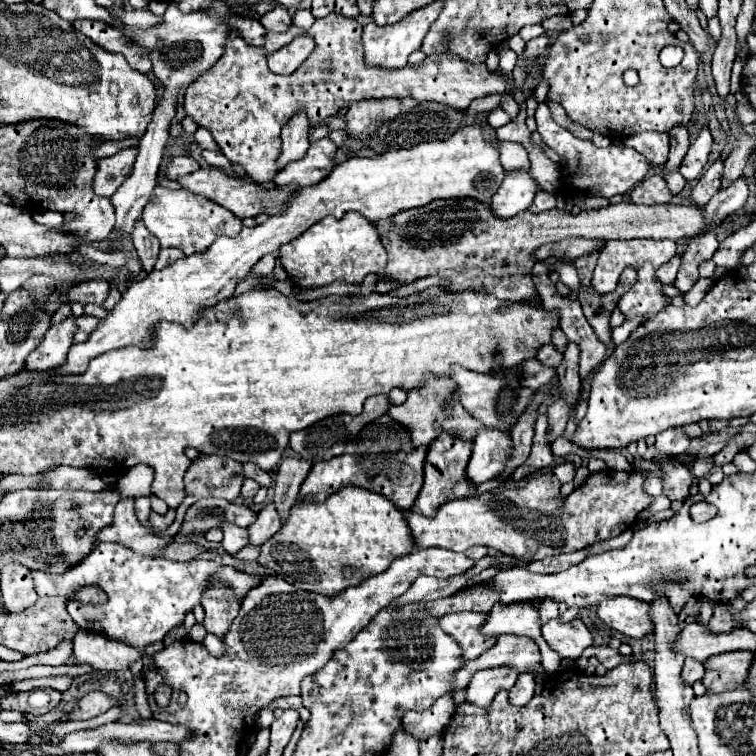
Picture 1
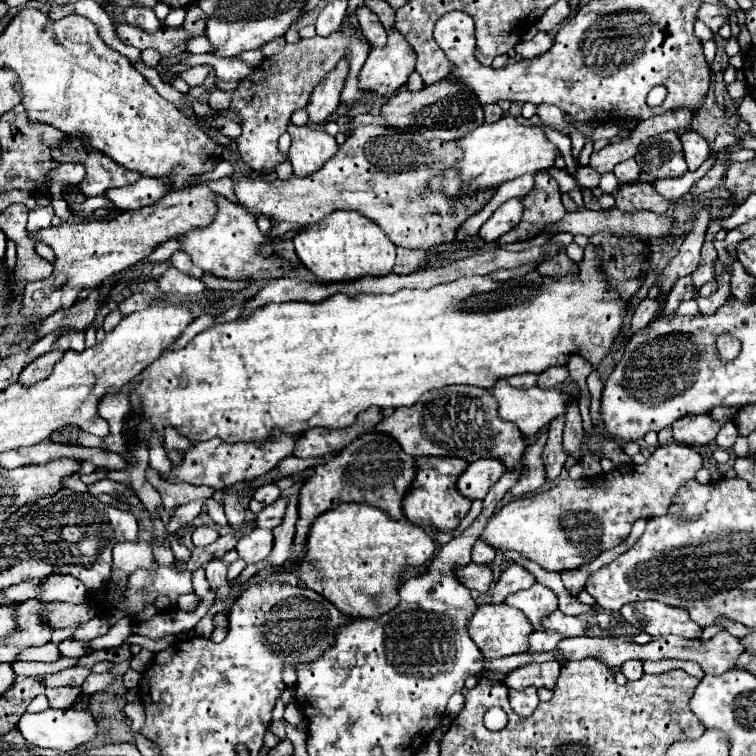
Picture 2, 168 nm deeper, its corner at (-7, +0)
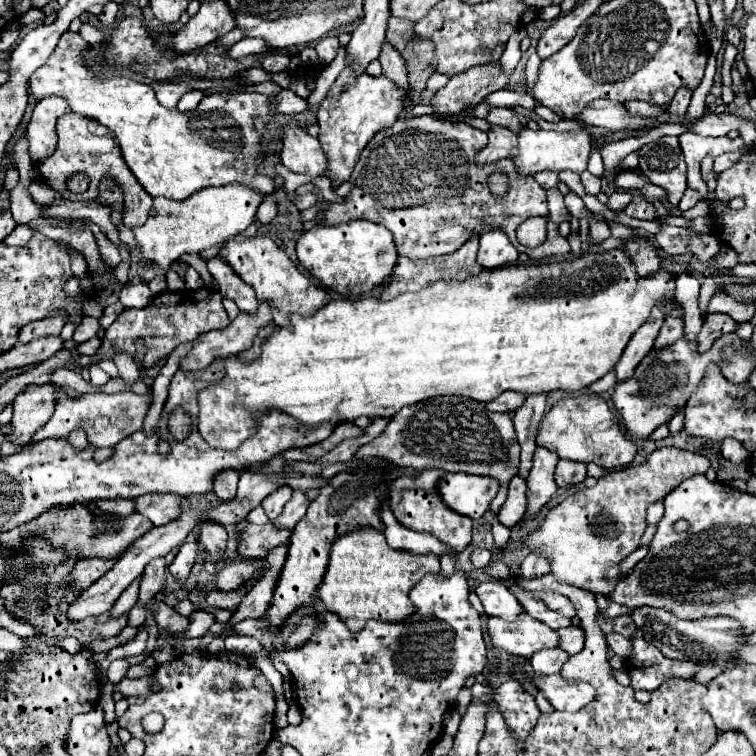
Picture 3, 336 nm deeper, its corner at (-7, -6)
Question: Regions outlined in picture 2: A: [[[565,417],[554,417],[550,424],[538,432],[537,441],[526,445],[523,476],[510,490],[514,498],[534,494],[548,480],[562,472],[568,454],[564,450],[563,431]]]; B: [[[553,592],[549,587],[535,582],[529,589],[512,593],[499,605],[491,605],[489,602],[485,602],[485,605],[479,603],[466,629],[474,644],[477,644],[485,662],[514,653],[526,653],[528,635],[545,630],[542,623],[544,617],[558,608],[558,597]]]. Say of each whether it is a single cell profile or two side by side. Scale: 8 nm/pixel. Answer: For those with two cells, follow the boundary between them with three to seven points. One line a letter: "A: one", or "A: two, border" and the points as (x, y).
A: two, border (547, 427), (547, 437), (541, 456), (547, 480)
B: two, border (504, 601), (506, 604), (517, 608), (529, 621), (534, 631)

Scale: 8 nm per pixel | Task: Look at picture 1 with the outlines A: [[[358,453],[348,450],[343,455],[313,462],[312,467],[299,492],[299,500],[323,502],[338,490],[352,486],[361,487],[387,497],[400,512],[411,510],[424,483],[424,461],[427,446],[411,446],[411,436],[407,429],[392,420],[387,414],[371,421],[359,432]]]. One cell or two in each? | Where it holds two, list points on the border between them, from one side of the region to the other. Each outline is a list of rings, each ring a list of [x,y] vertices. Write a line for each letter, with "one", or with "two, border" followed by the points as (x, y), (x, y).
A: one

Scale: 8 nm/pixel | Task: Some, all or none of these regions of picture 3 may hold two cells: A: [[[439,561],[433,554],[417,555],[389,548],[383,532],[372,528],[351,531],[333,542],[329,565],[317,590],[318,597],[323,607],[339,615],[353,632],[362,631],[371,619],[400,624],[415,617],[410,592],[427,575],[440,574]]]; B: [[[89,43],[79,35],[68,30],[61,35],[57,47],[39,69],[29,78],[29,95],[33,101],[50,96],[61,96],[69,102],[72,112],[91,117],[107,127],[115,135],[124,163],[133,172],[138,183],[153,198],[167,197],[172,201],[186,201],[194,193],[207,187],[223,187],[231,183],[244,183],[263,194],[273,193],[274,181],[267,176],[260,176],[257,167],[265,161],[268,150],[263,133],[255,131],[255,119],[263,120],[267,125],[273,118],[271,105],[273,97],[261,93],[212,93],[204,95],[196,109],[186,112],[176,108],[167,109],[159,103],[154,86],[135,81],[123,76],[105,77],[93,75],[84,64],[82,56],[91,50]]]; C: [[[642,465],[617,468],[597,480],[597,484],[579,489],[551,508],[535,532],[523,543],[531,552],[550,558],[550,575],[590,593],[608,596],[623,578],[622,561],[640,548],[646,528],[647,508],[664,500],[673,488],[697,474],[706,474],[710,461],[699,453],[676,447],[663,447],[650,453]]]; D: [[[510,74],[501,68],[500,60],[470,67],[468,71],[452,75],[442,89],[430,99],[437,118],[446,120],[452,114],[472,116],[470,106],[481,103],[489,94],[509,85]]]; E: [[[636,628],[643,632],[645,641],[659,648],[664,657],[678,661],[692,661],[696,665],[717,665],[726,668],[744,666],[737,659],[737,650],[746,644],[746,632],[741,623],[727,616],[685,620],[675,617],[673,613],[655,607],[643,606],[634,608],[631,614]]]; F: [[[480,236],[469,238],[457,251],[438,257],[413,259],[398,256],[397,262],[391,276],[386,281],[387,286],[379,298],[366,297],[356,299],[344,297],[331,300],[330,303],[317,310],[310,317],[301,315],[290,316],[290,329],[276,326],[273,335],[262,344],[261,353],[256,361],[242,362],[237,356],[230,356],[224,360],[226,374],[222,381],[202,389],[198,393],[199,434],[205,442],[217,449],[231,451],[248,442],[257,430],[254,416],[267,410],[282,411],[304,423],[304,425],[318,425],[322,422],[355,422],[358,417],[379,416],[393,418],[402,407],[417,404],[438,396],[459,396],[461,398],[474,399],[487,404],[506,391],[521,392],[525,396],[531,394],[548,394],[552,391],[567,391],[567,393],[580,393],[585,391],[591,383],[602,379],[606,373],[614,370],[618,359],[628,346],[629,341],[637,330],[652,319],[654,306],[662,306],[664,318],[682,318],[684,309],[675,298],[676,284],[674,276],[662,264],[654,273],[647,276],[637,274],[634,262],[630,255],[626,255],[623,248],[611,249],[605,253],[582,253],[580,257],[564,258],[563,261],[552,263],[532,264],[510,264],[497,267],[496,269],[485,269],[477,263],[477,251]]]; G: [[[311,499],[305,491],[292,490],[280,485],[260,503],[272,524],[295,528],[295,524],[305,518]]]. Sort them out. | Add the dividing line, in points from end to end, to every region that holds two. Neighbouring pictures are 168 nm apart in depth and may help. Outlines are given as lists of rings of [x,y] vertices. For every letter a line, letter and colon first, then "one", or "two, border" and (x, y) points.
A: one
B: one
C: one
D: one
E: one
F: two, border (484, 268), (464, 279), (437, 280), (419, 290), (399, 293), (389, 300), (378, 298)
G: two, border (292, 490), (290, 498), (284, 504), (278, 517), (272, 522)

